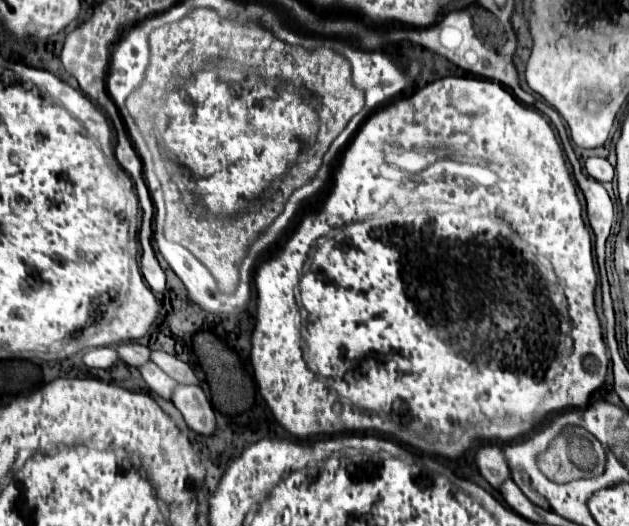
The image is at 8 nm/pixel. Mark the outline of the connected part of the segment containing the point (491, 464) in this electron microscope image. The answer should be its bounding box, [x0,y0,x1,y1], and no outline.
[475,444,511,488]

